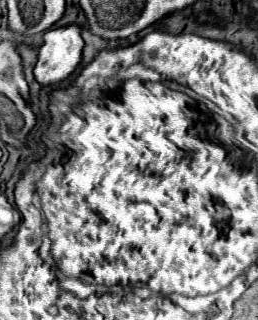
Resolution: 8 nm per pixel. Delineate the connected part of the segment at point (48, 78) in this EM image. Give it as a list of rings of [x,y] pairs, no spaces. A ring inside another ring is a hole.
[[[77,23],[51,27],[43,33],[43,43],[37,49],[33,75],[39,85],[59,85],[69,79],[81,63],[83,39]]]

